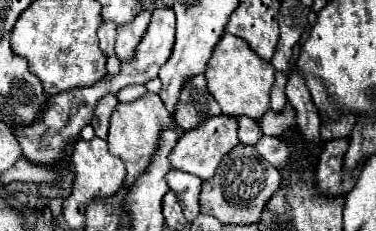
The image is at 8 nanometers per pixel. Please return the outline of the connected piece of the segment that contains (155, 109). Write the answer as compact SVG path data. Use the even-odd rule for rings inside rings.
M146 92L142 98L138 98L134 102L120 102L114 108L106 142L108 142L110 154L118 156L126 164L124 188L132 186L132 182L136 182L136 178L142 172L146 172L146 166L150 164L150 158L152 158L154 150L156 150L160 130L170 126L170 124L172 124L172 118L170 118L168 110L162 106L160 96L152 94L152 92Z

